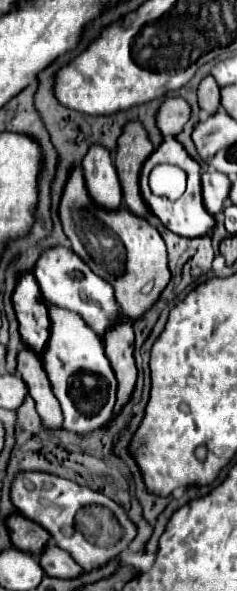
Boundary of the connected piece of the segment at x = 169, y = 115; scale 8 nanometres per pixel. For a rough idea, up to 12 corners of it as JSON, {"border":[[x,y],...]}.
{"border":[[167,97],[157,111],[163,137],[179,135],[191,107],[181,97]]}

